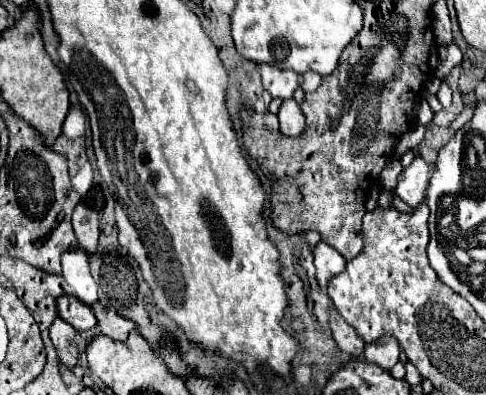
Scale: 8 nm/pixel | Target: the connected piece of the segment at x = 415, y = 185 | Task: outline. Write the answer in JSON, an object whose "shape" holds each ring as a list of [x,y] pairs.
{"shape":[[[415,157],[415,161],[409,167],[405,167],[403,173],[399,175],[395,195],[399,195],[409,207],[417,207],[425,197],[429,177],[431,177],[429,165],[421,157]]]}

